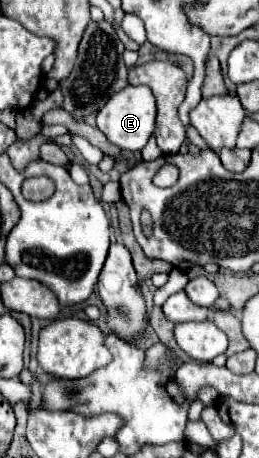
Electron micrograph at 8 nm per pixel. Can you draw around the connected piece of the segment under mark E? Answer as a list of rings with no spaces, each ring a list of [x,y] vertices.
[[[127,84],[123,90],[115,92],[107,104],[99,110],[97,114],[97,128],[121,150],[129,150],[129,152],[139,152],[143,150],[143,146],[147,144],[149,136],[153,134],[155,128],[155,96],[151,92],[151,88],[147,86],[131,86]]]

